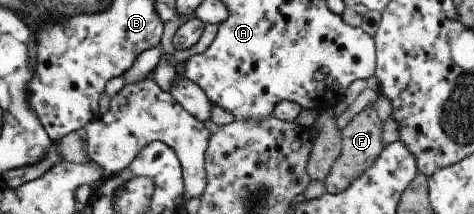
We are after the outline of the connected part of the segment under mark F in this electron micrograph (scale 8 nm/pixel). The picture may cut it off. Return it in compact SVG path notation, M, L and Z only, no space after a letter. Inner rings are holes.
M374 105L364 109L356 114L352 121L344 127L341 133L341 152L328 170L325 183L326 191L329 194L337 194L344 191L354 179L360 177L373 163L374 160L382 153L384 145L382 143L382 126L383 121L380 120Z

